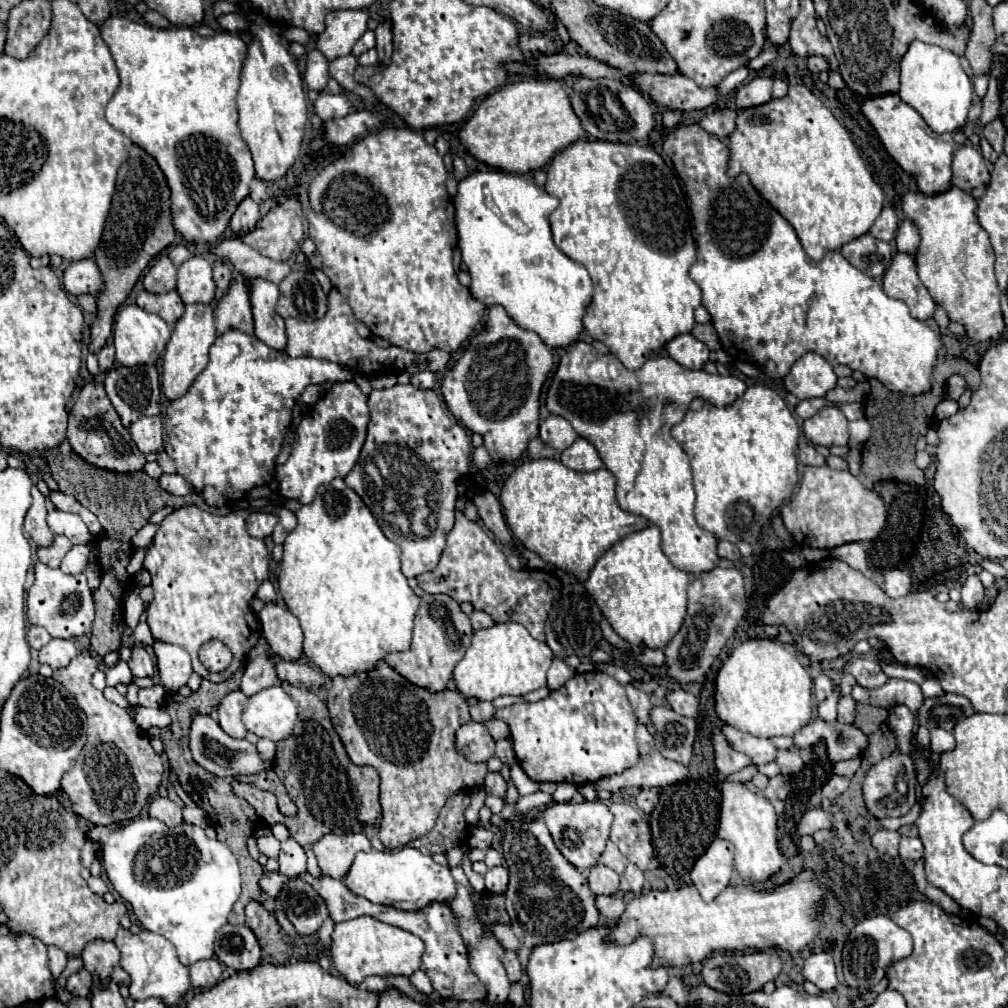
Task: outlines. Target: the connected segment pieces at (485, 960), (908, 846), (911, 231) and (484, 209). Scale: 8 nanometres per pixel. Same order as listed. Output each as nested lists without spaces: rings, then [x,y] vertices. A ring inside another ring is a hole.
[[[456,884],[456,898],[450,902],[454,914],[460,918],[460,934],[466,940],[466,944],[470,946],[470,966],[472,970],[478,974],[478,978],[486,984],[488,988],[488,1002],[490,1004],[506,1004],[508,1000],[508,978],[506,978],[506,970],[502,966],[502,956],[504,956],[504,948],[500,946],[500,942],[494,938],[492,932],[488,932],[476,918],[474,912],[474,904],[470,898],[470,890],[468,886]]]
[[[902,838],[900,840],[900,856],[904,860],[920,860],[922,858],[922,842],[920,838]]]
[[[904,220],[900,230],[898,230],[898,236],[896,236],[896,244],[898,244],[898,250],[916,258],[916,252],[918,252],[918,246],[920,246],[920,232],[918,232],[918,226],[910,220]]]
[[[480,170],[468,174],[458,182],[458,194],[454,196],[456,208],[456,228],[458,228],[458,248],[462,262],[468,266],[472,284],[472,296],[482,302],[486,308],[500,304],[514,316],[516,324],[538,332],[550,348],[572,344],[582,332],[582,316],[586,304],[592,300],[592,280],[588,270],[568,258],[552,242],[548,216],[558,208],[558,200],[538,188],[530,174],[512,174],[502,170]]]

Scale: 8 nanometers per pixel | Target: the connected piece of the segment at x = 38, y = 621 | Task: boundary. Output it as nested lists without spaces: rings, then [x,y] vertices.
[[[36,564],[36,582],[28,590],[26,614],[30,624],[46,628],[52,638],[84,638],[94,622],[94,600],[86,580],[86,572],[64,574],[62,570],[50,570],[46,564]]]

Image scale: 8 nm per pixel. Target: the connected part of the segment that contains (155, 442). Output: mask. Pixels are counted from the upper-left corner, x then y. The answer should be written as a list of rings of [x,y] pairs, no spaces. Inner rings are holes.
[[[142,416],[130,426],[132,440],[142,454],[158,452],[162,448],[162,420],[160,416]]]

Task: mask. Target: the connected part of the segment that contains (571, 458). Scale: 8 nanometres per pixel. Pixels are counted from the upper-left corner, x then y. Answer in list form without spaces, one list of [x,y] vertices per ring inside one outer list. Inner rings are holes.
[[[578,438],[570,448],[562,452],[562,464],[578,472],[594,472],[604,466],[596,448],[584,438]]]

